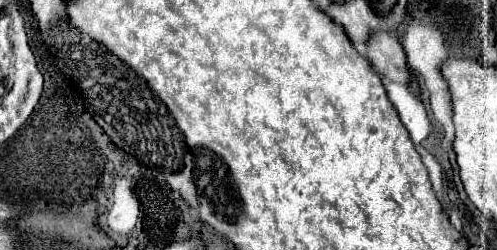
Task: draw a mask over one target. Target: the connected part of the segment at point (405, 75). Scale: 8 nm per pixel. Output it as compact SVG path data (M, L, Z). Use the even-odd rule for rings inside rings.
M376 34L368 42L368 60L380 72L392 82L408 84L410 72L406 64L406 54L402 44L392 34Z

